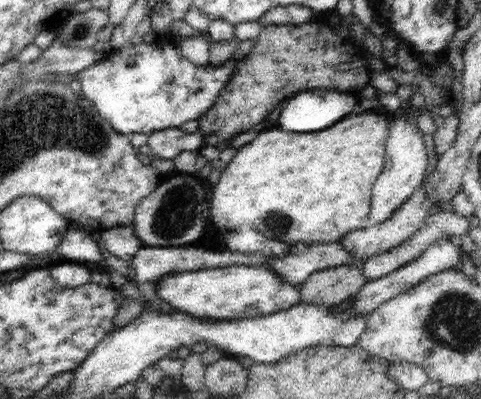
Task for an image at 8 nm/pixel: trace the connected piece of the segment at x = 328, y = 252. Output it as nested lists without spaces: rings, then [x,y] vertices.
[[[339,241],[326,244],[314,243],[307,245],[305,250],[298,254],[275,258],[262,264],[262,267],[272,269],[284,281],[300,287],[313,272],[340,265],[359,266],[354,258],[356,255],[348,253]]]

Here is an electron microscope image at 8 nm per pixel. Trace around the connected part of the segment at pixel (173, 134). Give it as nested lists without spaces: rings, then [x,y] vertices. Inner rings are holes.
[[[168,128],[148,135],[147,144],[150,145],[151,156],[164,160],[174,160],[184,150],[196,151],[203,143],[203,134],[199,130],[187,133],[182,129]]]

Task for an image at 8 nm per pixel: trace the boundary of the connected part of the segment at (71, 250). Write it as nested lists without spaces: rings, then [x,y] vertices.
[[[74,225],[68,227],[66,234],[60,239],[60,244],[57,244],[57,249],[63,261],[83,264],[96,262],[106,268],[107,262],[102,256],[102,249],[98,248],[92,234]]]

